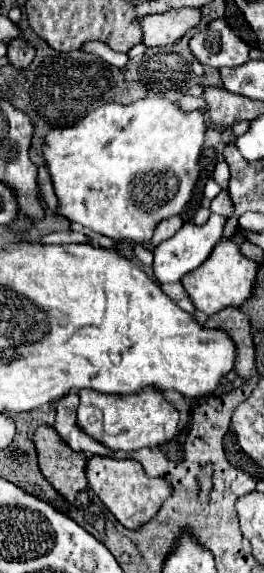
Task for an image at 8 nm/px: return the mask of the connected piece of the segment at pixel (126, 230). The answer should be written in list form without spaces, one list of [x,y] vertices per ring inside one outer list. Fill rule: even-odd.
[[[144,98],[144,100],[138,100],[130,106],[122,106],[122,104],[104,104],[96,110],[92,110],[86,118],[78,120],[74,126],[62,126],[62,128],[54,128],[46,134],[44,138],[44,158],[46,158],[46,164],[48,164],[48,172],[50,172],[50,178],[52,178],[52,186],[54,186],[54,192],[56,192],[56,198],[58,198],[58,214],[64,216],[66,220],[70,222],[76,222],[80,226],[86,226],[86,228],[92,228],[94,232],[100,232],[112,240],[128,240],[128,242],[142,242],[142,244],[148,244],[152,234],[154,234],[154,228],[160,220],[168,218],[168,216],[174,216],[174,214],[180,214],[180,210],[186,206],[186,202],[190,200],[192,196],[192,188],[198,180],[198,174],[200,174],[200,164],[198,164],[198,158],[200,158],[200,150],[202,150],[202,144],[204,144],[204,132],[206,132],[206,122],[204,122],[204,114],[202,112],[182,112],[176,104],[164,100],[164,98]]]

